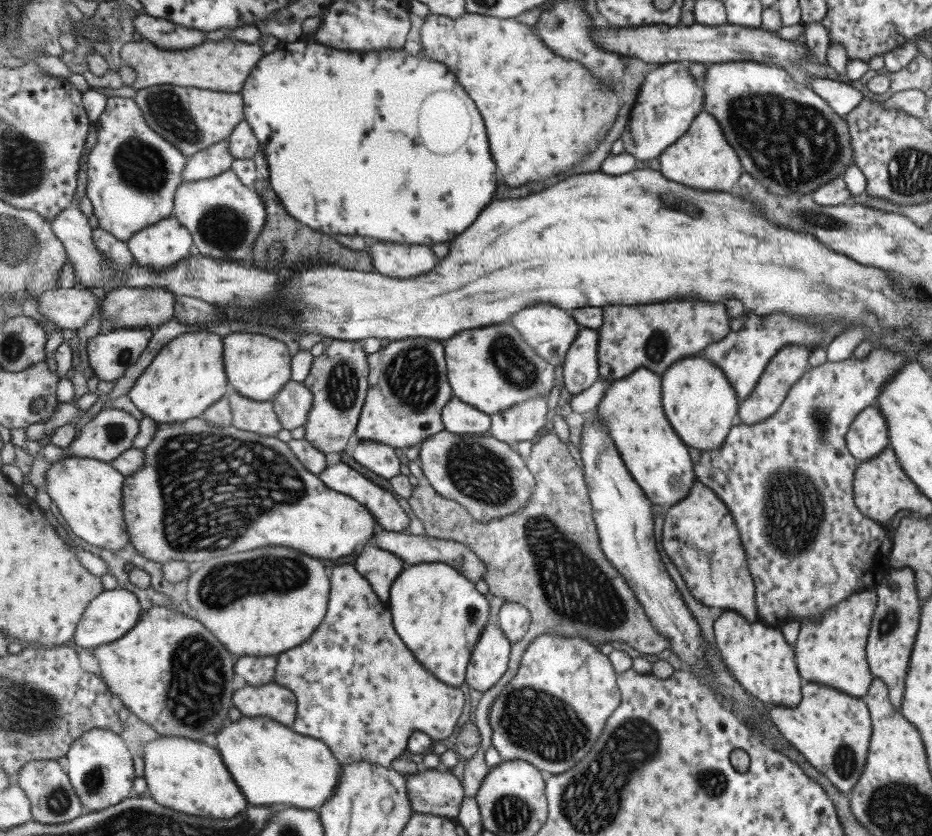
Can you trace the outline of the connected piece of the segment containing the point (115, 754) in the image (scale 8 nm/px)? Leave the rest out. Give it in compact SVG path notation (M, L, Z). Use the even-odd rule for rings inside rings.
M94 729L71 745L66 754L68 774L82 799L84 814L103 810L125 801L134 789L135 766L125 740L114 731Z

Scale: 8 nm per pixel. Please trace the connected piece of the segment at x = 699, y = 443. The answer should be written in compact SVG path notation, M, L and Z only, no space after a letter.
M703 356L685 358L662 374L662 401L680 438L701 454L722 448L739 419L741 400L735 387L722 367Z

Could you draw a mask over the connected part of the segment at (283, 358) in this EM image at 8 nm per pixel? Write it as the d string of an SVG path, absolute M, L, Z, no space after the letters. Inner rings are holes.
M231 333L224 337L226 373L231 389L263 402L277 396L292 380L293 357L285 342L260 333Z

